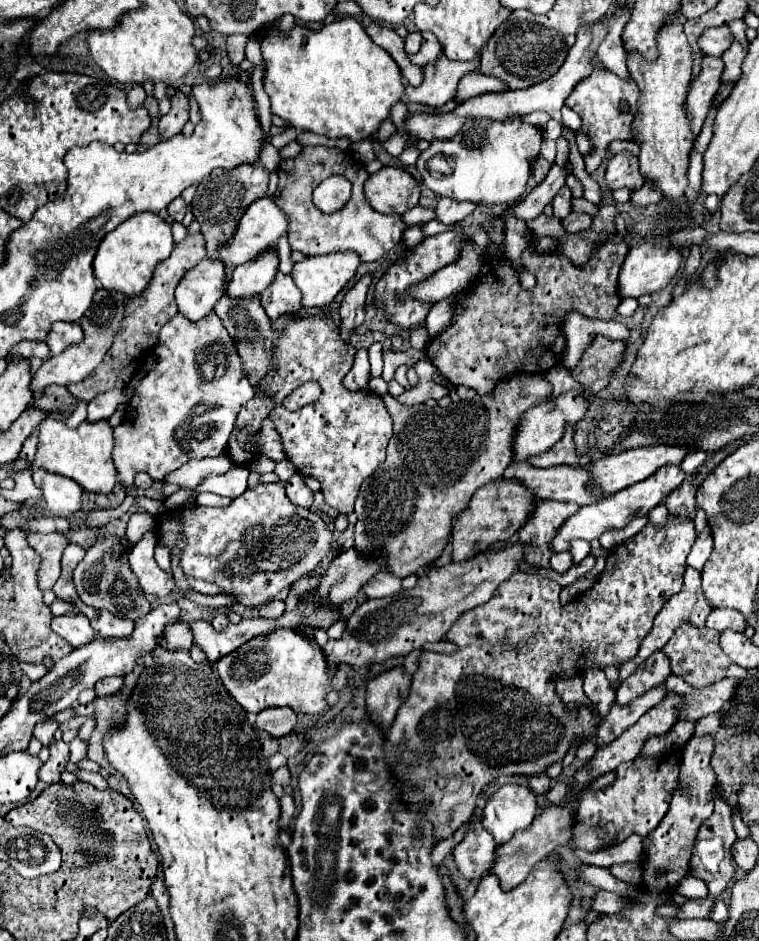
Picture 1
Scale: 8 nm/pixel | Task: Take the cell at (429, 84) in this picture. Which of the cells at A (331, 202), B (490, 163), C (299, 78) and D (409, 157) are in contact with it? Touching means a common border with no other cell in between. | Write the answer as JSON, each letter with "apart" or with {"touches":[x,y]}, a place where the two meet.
{"A":"apart","B":"apart","C":{"touches":[404,92]},"D":"apart"}

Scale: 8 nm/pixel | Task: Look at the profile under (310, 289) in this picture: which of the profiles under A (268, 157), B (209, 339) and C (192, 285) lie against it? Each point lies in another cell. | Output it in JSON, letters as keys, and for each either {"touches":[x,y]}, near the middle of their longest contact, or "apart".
{"A":"apart","B":"apart","C":"apart"}

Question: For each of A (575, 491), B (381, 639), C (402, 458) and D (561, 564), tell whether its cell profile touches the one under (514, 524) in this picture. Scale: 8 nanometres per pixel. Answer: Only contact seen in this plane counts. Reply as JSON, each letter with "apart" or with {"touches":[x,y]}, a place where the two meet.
{"A":{"touches":[522,485]},"B":{"touches":[470,558]},"C":{"touches":[468,504]},"D":"apart"}

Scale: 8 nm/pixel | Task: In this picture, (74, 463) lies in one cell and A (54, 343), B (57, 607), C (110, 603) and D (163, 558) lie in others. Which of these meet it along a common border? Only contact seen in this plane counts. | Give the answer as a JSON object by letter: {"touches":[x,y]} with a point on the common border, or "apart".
{"A":"apart","B":"apart","C":"apart","D":"apart"}

